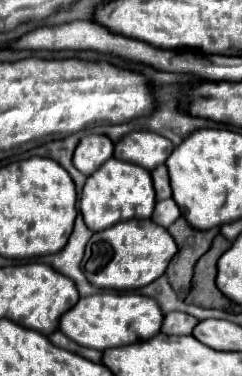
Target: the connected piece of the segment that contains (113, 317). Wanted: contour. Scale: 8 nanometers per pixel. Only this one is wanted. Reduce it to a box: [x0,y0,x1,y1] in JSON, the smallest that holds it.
[60,292,164,352]

